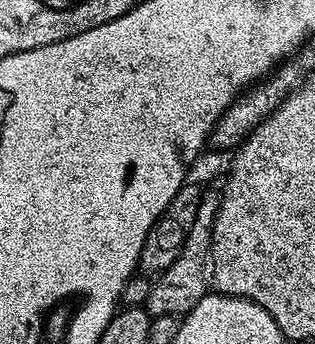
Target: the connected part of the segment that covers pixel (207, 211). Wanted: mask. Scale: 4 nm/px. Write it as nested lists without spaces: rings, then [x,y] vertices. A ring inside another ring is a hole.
[[[205,190],[203,196],[204,200],[198,209],[198,217],[194,221],[194,229],[190,229],[190,233],[186,237],[183,253],[174,261],[174,265],[170,265],[162,272],[159,276],[160,283],[158,281],[152,283],[146,300],[148,314],[152,317],[158,315],[183,317],[190,309],[194,309],[194,305],[198,305],[198,301],[202,301],[204,295],[209,294],[212,230],[216,220],[216,211],[220,208],[221,192]]]

